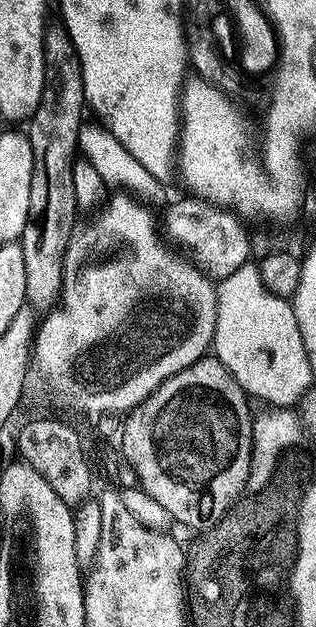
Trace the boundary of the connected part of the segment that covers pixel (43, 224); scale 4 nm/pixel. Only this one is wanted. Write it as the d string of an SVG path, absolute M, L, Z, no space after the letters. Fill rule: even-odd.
M51 22L43 29L45 82L41 102L32 114L26 136L33 146L33 182L29 186L29 214L21 243L25 250L27 304L35 310L56 307L63 289L63 259L73 235L77 209L71 167L77 159L79 130L85 123L83 75L77 50L62 23Z

